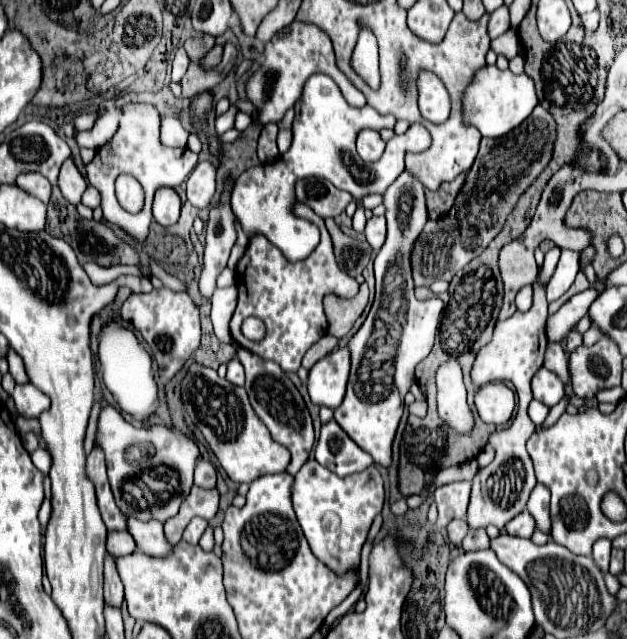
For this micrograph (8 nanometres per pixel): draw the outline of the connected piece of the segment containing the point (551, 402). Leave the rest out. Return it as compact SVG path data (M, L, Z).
M540 368L532 380L532 392L534 398L540 402L546 402L546 406L556 406L564 398L564 386L558 380L556 374L548 372L546 368Z

